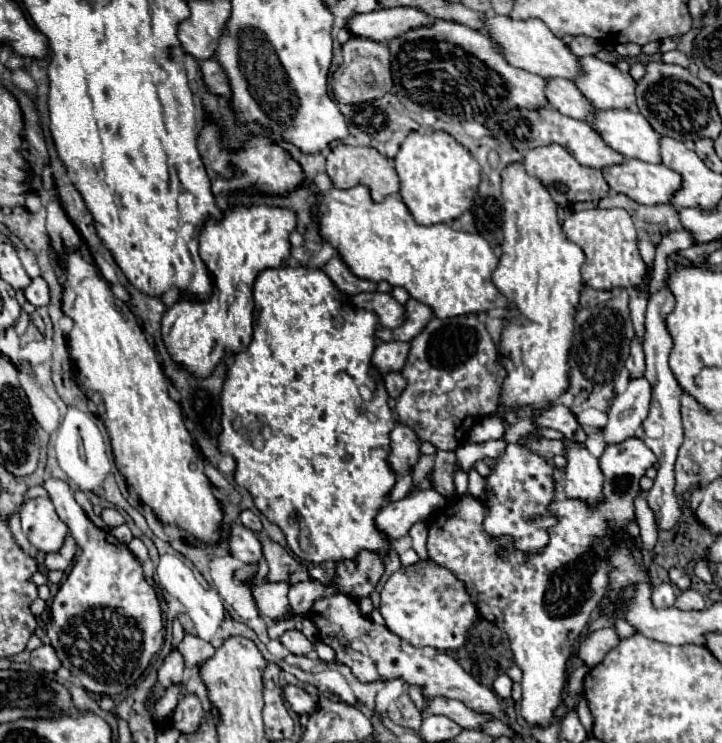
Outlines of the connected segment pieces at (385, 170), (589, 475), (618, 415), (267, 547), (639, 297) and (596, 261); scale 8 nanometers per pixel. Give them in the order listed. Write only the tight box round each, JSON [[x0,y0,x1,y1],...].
[[328,144,400,202],[562,438,604,504],[606,376,650,444],[262,540,310,584],[630,292,648,342],[562,208,646,290]]

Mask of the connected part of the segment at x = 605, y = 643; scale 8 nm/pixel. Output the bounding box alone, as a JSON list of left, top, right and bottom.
[578,628,620,668]

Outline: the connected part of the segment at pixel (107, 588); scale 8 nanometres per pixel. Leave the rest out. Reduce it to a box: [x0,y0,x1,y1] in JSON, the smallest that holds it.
[42,476,164,696]

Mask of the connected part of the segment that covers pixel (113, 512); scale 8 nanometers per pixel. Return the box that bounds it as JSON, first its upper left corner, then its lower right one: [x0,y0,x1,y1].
[102,508,124,528]

